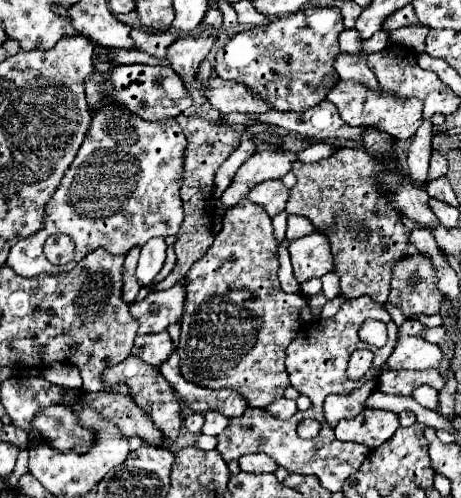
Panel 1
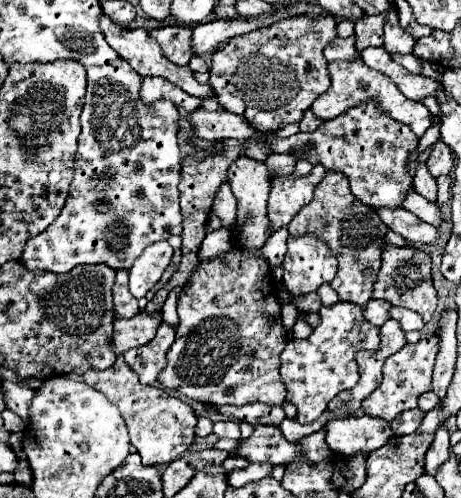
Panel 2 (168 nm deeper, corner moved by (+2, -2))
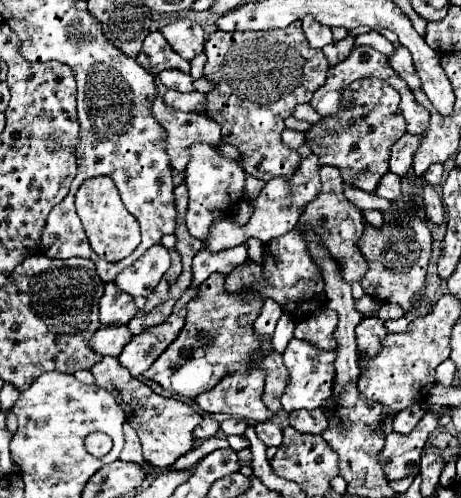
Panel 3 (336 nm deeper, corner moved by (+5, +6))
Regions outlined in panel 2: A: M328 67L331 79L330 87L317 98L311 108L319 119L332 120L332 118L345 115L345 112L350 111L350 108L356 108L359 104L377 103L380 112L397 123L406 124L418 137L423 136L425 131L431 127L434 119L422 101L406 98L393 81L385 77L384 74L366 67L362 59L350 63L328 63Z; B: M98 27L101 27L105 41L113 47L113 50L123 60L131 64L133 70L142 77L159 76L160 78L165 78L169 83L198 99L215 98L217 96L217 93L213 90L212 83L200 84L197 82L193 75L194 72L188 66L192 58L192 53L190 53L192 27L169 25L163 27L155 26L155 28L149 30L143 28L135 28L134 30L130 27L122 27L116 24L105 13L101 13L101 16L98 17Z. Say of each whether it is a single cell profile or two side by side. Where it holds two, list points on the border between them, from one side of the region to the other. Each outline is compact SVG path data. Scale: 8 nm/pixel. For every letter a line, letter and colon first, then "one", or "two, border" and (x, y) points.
A: one
B: two, border (148, 30), (147, 33), (155, 40), (164, 57), (178, 65), (187, 65)

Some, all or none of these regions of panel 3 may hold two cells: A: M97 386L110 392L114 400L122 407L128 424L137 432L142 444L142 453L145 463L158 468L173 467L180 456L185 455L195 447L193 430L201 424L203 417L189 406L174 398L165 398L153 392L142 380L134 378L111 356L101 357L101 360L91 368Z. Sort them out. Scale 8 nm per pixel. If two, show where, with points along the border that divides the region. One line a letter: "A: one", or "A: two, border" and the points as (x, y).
A: one

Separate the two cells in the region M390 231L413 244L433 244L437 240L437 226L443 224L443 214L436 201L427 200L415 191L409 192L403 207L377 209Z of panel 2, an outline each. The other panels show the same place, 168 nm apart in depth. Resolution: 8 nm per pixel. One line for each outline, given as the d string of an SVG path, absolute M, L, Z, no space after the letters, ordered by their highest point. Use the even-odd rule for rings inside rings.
M415 191L409 192L405 198L403 209L413 212L422 222L428 222L432 226L441 226L443 224L443 214L436 201L427 200Z
M402 207L395 210L377 209L377 213L390 231L400 234L410 245L433 244L437 240L437 227L422 222L413 212L405 211Z

